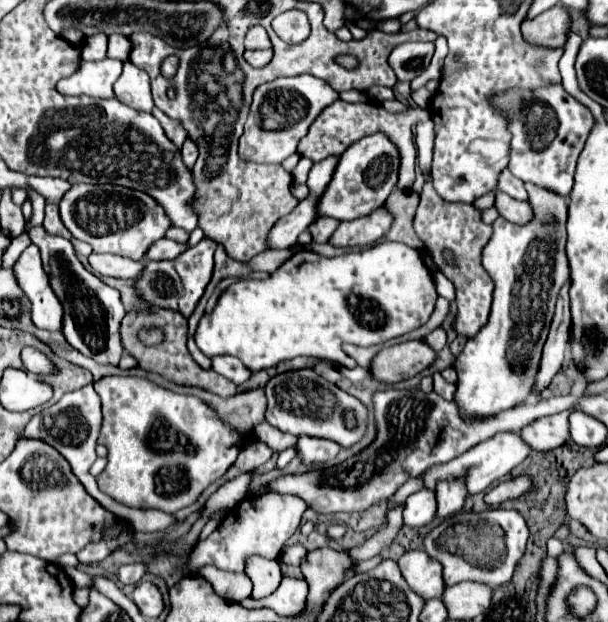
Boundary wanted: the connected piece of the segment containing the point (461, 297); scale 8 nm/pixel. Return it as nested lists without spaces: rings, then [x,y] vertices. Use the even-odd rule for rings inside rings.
[[[426,177],[422,199],[416,211],[414,229],[418,237],[424,241],[426,249],[432,253],[438,269],[454,283],[456,287],[456,303],[458,303],[458,317],[454,321],[454,327],[458,333],[464,333],[468,337],[476,335],[478,329],[488,321],[492,293],[494,293],[494,281],[490,279],[488,271],[482,267],[482,249],[490,241],[492,225],[482,221],[482,211],[474,205],[466,203],[448,203],[444,201],[432,187],[432,177]],[[450,249],[454,255],[454,263],[448,263],[444,259],[444,251]]]

